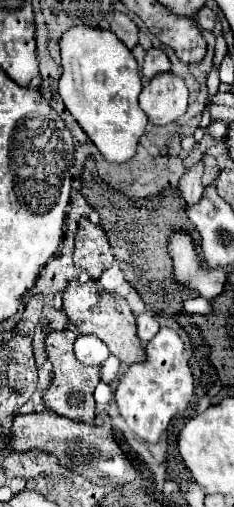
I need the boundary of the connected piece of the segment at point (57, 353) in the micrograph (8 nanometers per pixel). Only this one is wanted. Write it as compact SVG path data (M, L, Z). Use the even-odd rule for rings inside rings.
M69 329L53 331L47 335L45 349L47 349L49 361L53 363L53 381L51 381L51 387L47 389L43 401L49 411L53 411L61 417L81 421L81 423L91 423L95 419L93 391L95 391L97 383L101 381L101 369L99 367L85 367L83 363L79 363L73 355L73 341L75 341L75 333Z

